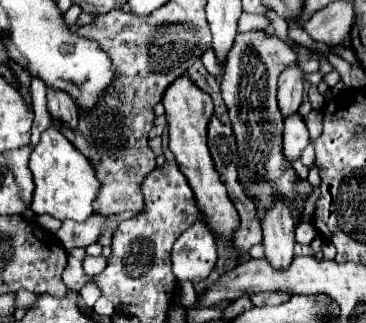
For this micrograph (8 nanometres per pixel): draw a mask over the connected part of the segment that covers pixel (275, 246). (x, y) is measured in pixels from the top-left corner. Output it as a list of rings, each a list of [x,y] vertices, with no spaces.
[[[273,201],[261,219],[261,229],[265,259],[275,269],[289,267],[295,245],[295,219],[291,217],[291,209],[283,201]]]

